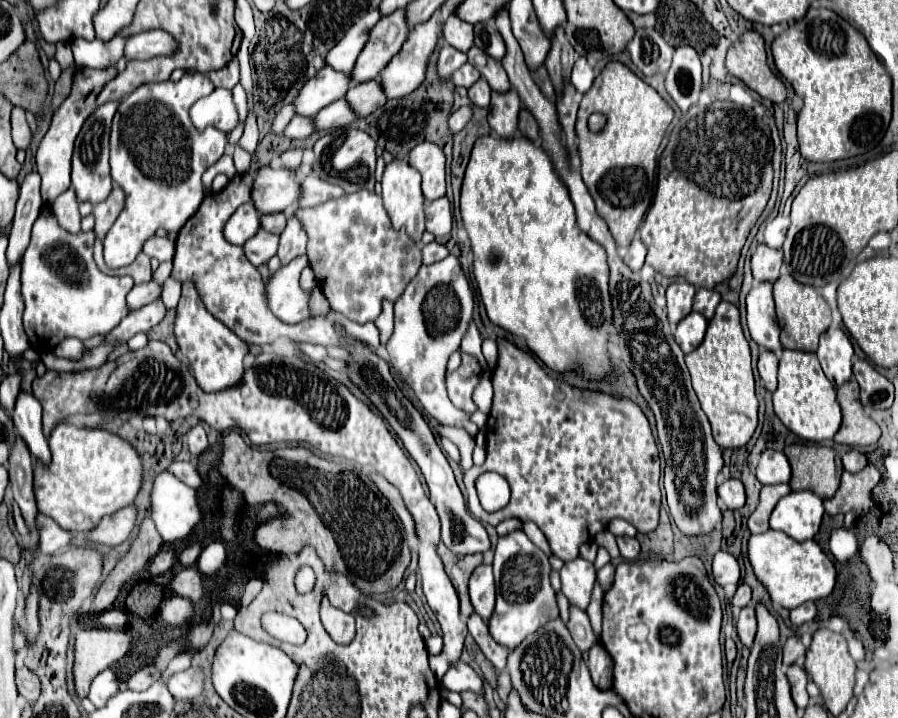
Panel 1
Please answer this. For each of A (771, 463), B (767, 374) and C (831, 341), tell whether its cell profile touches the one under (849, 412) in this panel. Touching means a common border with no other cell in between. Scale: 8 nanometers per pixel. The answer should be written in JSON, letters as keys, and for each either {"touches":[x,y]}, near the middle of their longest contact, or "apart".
{"A":"apart","B":"apart","C":{"touches":[844,382]}}

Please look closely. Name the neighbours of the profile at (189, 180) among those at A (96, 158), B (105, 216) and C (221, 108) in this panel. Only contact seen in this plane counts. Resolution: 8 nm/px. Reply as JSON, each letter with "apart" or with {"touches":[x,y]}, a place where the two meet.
{"A":{"touches":[109,145]},"B":{"touches":[120,212]},"C":{"touches":[208,127]}}

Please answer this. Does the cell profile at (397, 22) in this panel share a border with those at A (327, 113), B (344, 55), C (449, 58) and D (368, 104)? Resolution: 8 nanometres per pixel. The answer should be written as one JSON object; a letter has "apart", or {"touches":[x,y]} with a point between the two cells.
{"A":"apart","B":{"touches":[366,42]},"C":"apart","D":{"touches":[365,81]}}

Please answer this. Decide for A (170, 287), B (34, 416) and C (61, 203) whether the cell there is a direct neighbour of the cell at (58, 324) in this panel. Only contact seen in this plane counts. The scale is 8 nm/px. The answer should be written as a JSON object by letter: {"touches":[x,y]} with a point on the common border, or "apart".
{"A":{"touches":[161,291]},"B":"apart","C":{"touches":[60,225]}}

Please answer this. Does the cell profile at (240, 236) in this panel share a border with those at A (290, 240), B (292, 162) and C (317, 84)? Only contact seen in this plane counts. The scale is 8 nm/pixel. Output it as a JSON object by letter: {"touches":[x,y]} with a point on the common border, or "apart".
{"A":"apart","B":"apart","C":"apart"}

